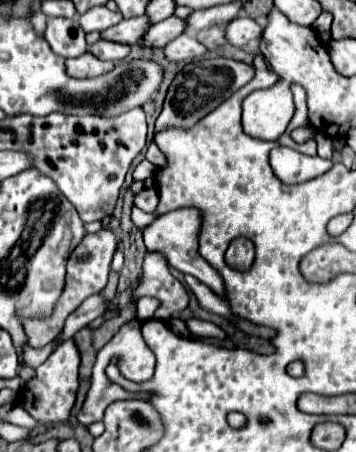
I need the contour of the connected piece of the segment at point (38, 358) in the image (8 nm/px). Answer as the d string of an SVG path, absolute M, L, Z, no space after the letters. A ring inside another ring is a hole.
M28 346L28 350L24 350L23 366L36 369L46 361L52 352L54 352L54 350L48 350L48 346L44 346L44 350L32 350L32 348Z

